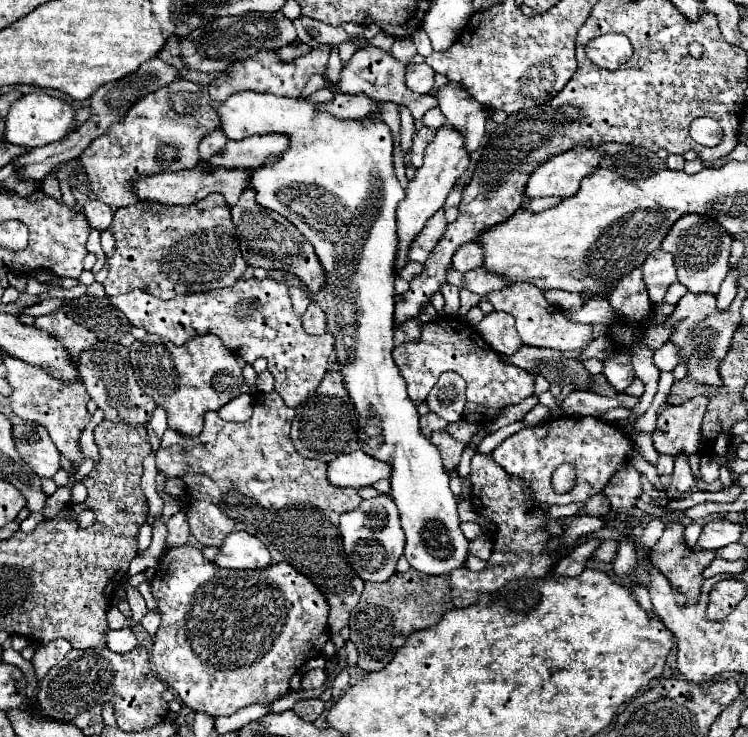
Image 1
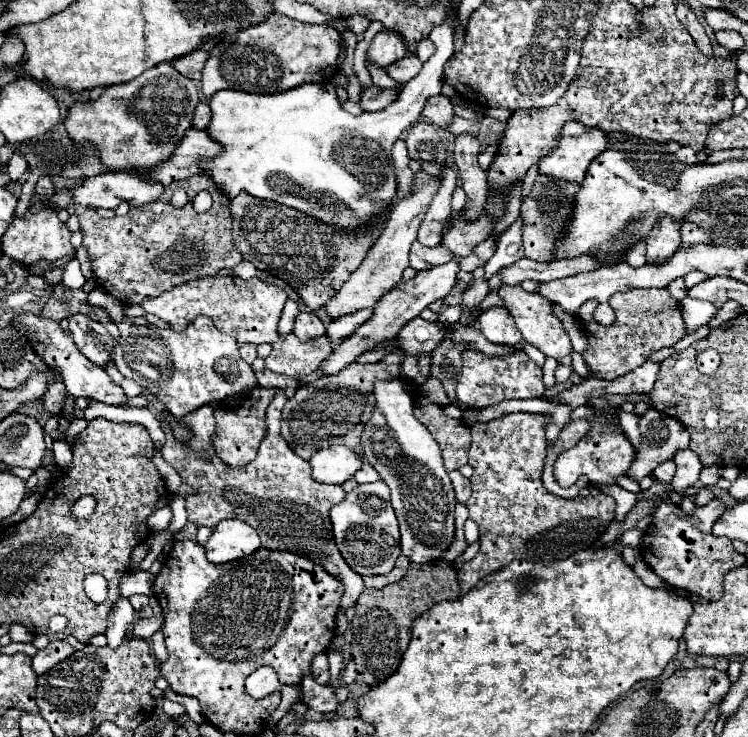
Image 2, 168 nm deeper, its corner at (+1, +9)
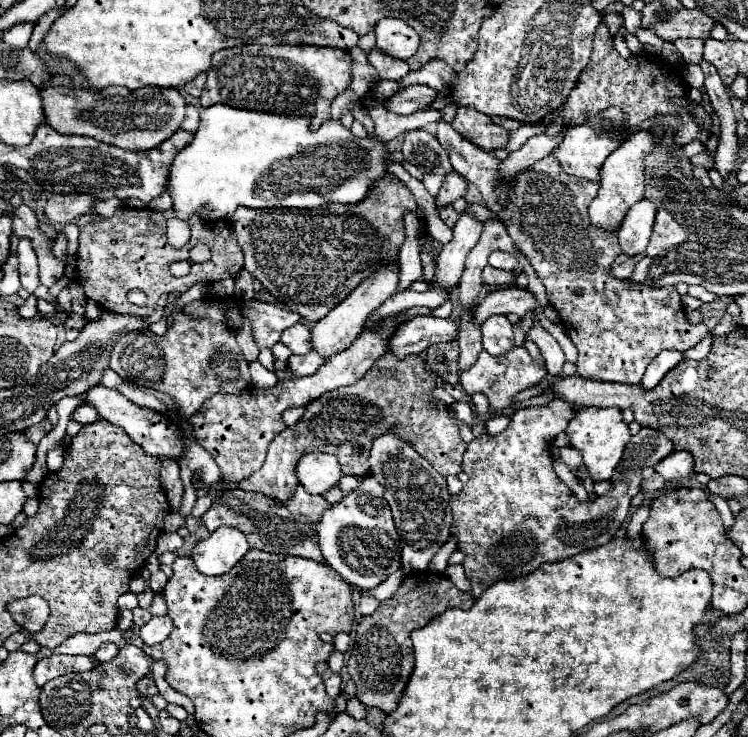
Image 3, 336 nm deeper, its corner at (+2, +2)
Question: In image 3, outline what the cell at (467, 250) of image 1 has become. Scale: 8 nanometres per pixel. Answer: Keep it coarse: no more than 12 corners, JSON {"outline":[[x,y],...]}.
{"outline":[[504,251],[492,253],[492,267],[514,269],[516,259]]}

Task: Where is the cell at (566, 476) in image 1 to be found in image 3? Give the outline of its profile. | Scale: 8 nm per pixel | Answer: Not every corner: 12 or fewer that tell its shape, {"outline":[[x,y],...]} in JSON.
{"outline":[[578,409],[568,423],[596,483],[610,479],[632,437],[620,409]]}

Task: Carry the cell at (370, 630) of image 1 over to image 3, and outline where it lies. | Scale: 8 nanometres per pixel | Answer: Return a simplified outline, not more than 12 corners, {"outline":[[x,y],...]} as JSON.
{"outline":[[404,579],[356,625],[356,697],[392,713],[414,669],[410,633],[472,595]]}

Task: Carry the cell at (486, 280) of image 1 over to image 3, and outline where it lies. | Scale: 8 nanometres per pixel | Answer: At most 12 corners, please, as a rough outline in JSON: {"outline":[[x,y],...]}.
{"outline":[[646,253],[628,257],[620,255],[612,265],[612,275],[628,279],[634,265]]}

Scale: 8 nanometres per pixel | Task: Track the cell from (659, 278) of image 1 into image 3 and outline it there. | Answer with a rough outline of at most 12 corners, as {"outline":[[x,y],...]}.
{"outline":[[664,207],[656,213],[646,255],[686,241],[686,231]]}

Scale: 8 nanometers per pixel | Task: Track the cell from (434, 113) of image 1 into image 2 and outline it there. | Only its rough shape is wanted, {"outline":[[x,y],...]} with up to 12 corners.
{"outline":[[453,118],[449,130],[457,136],[465,130],[479,134],[479,124]]}

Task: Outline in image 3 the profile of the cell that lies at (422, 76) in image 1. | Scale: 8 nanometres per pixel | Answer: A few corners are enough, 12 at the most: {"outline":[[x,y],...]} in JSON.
{"outline":[[372,47],[368,61],[380,79],[400,79],[410,71],[406,61]]}

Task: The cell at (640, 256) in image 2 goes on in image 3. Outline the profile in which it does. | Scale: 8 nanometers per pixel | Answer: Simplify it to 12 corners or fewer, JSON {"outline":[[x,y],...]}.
{"outline":[[642,199],[628,209],[618,239],[626,255],[646,251],[656,205]]}

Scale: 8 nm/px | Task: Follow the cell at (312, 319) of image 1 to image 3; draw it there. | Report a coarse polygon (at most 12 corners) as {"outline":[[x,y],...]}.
{"outline":[[302,323],[284,329],[280,341],[296,355],[312,351],[310,329]]}

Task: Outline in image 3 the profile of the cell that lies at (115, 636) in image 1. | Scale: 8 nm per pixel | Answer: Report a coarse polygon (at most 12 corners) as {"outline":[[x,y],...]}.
{"outline":[[168,615],[152,617],[140,627],[146,645],[156,645],[172,633]]}

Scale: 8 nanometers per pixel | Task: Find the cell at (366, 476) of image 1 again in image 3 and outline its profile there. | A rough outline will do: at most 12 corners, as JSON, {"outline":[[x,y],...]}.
{"outline":[[306,453],[296,463],[298,483],[312,495],[338,485],[336,457]]}

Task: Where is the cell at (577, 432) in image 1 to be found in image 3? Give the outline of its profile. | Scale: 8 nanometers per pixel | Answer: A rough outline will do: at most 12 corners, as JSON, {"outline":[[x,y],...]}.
{"outline":[[562,447],[560,457],[574,473],[584,466],[580,453]]}

